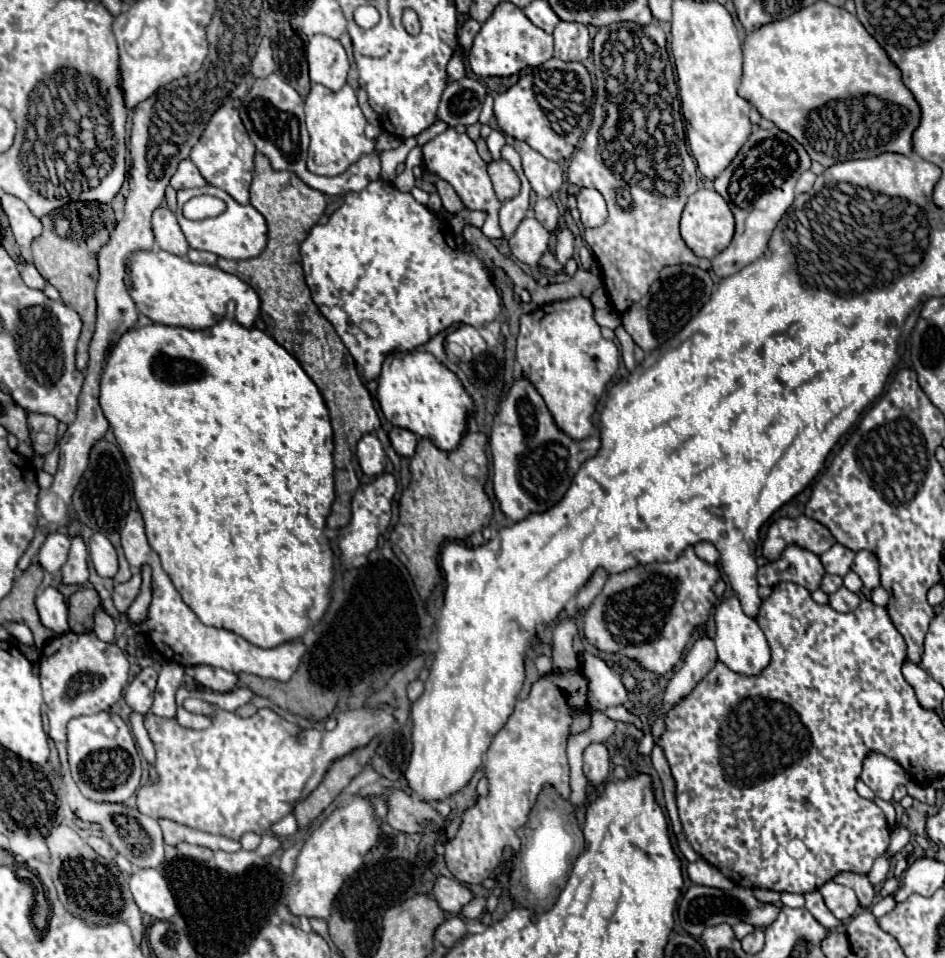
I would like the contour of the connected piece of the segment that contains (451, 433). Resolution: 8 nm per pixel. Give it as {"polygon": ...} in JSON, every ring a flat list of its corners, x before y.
{"polygon":[[410,350,390,354,384,360,376,382,376,400,380,402,380,410,390,424,428,438,446,452,460,444,462,434,466,432,466,418,474,410,474,402,466,394,456,374,442,366,430,352]]}

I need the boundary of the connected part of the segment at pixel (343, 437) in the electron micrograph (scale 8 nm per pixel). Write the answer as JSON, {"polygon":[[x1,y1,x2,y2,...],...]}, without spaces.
{"polygon":[[264,154,254,156,254,180,250,186,250,204,266,218,268,224,268,246,264,252,250,260,224,260,218,258,218,268,230,272,250,284,262,302,262,312,266,312,274,320,274,338,280,346,284,346,306,370,306,374,314,380,322,398,330,410,330,420,334,428,334,466,336,466,336,502,326,520,328,528,344,528,350,522,350,500,352,490,356,490,356,444,364,434,370,434,380,428,380,418,376,414,372,396,368,388,362,384,356,362,342,344,340,336,332,328,332,324,320,314,316,304,312,302,310,290,304,282,302,264,300,264,300,244,310,234,312,226,320,220,326,208,324,194,312,190,300,178,288,172,276,172,270,168,270,162]]}

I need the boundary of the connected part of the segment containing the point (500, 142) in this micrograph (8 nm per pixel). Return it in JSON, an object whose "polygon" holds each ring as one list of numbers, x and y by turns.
{"polygon":[[492,130,492,132,490,132,490,136,486,138,486,142,488,142,488,148,490,148,492,156,494,156,494,158,500,158,500,150,502,150,502,148,504,148,504,144,506,144,504,134,502,134,502,132,498,132,498,130]]}

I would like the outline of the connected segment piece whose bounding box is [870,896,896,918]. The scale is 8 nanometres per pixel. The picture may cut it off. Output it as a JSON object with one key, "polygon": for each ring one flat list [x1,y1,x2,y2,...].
{"polygon":[[884,896,884,898,878,900,870,910,872,910,872,914,874,914,876,918,880,918,880,916,884,916,886,912,890,912,894,906,896,906,896,900,894,900,892,896]]}

